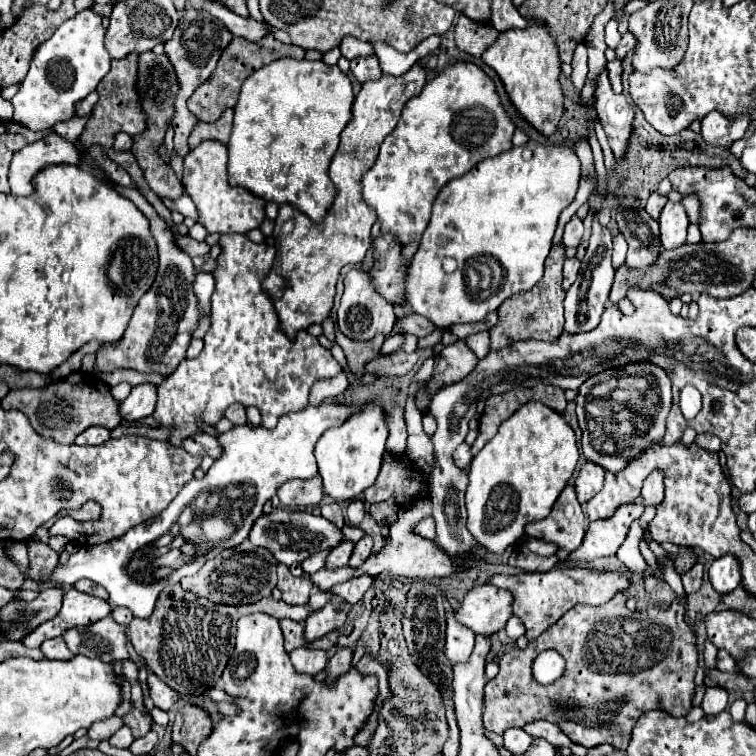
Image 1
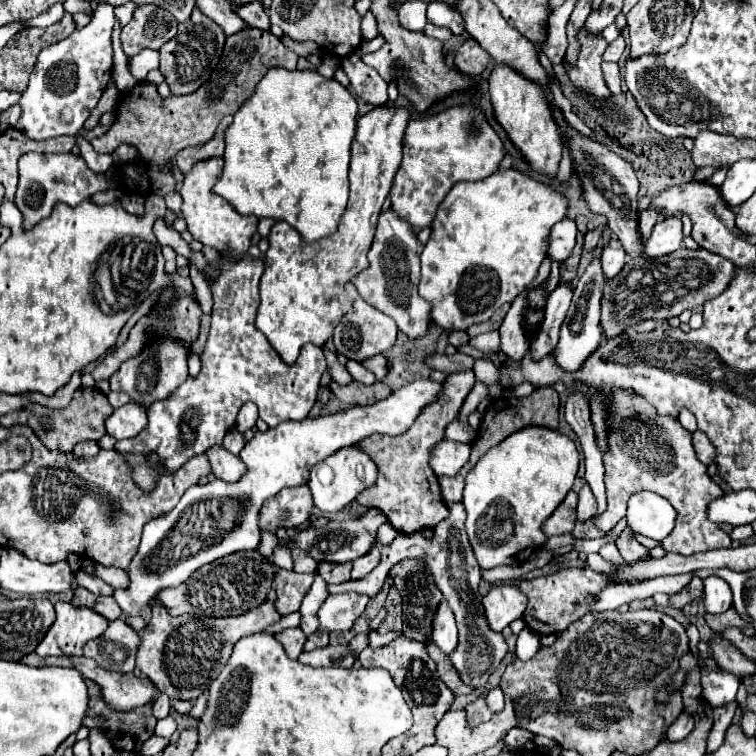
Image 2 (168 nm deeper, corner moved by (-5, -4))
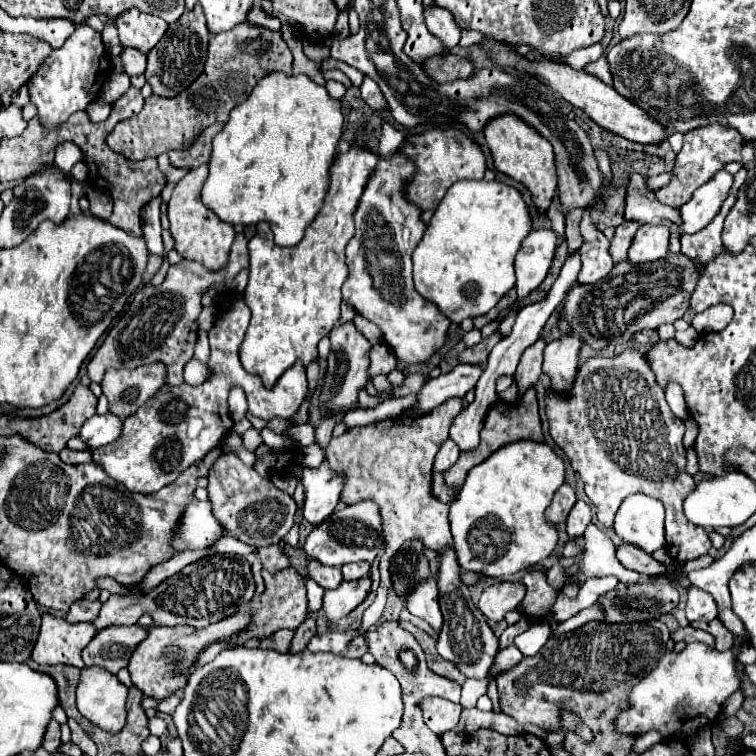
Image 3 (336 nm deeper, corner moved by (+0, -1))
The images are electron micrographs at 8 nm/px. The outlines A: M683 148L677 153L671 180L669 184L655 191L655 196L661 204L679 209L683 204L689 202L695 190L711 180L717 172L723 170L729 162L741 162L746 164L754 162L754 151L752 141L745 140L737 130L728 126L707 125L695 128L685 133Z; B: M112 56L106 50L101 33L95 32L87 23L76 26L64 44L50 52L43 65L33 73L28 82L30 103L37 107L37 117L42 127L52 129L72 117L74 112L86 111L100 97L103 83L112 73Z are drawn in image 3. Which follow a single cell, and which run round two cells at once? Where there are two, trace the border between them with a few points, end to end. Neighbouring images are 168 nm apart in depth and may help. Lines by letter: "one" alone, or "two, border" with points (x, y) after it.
A: one
B: one

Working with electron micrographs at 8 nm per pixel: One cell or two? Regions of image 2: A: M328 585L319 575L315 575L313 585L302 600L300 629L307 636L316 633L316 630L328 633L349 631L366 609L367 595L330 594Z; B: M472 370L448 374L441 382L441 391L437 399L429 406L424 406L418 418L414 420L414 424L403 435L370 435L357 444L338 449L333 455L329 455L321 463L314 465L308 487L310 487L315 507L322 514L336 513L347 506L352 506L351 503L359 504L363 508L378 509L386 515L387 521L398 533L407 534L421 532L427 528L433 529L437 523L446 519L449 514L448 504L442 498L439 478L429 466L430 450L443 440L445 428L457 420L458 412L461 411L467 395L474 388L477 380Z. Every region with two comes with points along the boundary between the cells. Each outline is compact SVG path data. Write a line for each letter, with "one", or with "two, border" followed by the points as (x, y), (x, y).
A: two, border (331, 594), (323, 601), (317, 611), (318, 629)
B: two, border (356, 444), (377, 466), (375, 482), (371, 486), (367, 486), (357, 496), (356, 502)

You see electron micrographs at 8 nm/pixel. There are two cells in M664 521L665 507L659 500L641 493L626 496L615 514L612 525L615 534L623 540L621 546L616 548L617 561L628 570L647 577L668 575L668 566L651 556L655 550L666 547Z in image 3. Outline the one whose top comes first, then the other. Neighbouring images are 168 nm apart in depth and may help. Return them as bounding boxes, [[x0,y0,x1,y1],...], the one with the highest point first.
[[612,493,666,554],[616,543,668,577]]

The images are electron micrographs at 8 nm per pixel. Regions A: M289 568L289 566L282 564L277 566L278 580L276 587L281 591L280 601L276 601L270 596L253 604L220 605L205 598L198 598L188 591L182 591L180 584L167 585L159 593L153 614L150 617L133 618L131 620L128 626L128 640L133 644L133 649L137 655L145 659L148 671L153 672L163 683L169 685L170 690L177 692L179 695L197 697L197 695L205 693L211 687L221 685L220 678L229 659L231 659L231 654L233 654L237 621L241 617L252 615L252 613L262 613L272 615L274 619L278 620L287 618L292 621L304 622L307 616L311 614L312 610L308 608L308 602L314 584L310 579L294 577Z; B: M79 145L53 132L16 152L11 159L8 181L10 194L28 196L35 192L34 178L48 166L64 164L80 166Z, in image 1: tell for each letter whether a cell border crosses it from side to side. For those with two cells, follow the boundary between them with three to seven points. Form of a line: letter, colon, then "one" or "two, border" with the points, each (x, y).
A: two, border (280, 601), (288, 604), (307, 604)
B: one

